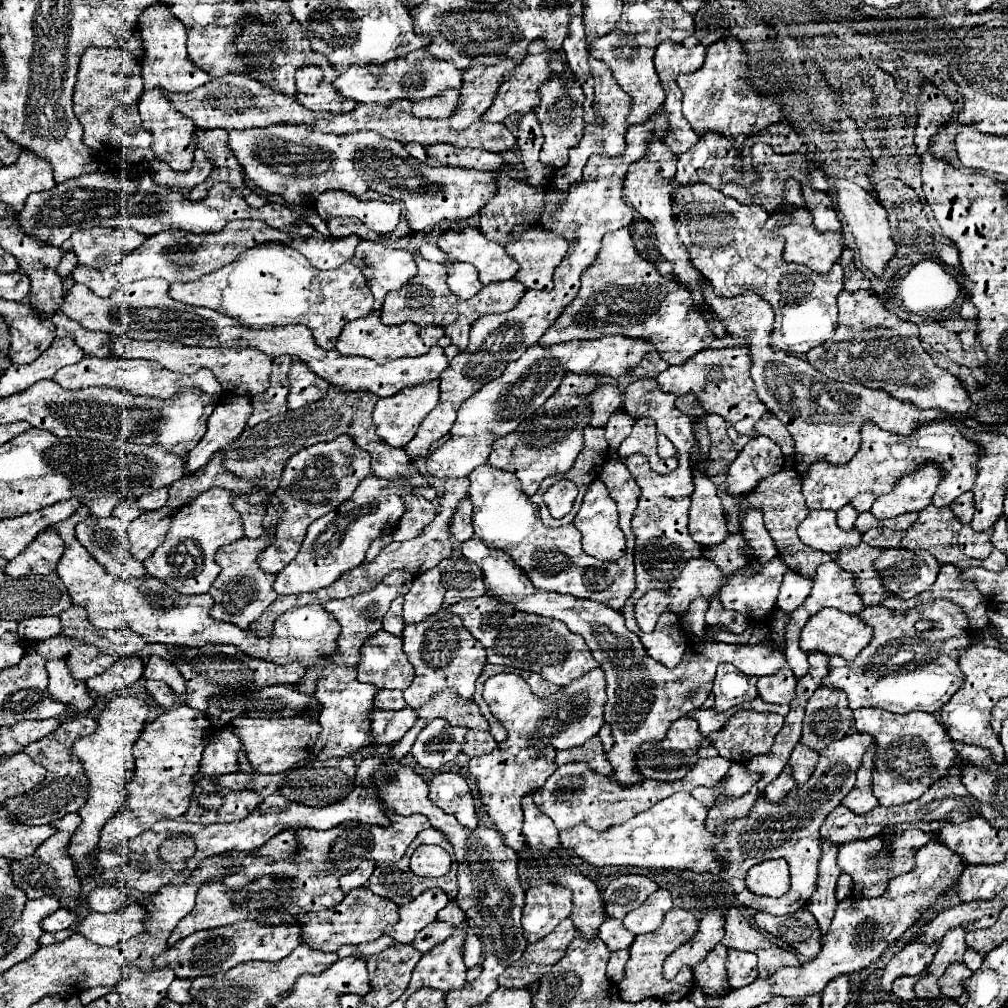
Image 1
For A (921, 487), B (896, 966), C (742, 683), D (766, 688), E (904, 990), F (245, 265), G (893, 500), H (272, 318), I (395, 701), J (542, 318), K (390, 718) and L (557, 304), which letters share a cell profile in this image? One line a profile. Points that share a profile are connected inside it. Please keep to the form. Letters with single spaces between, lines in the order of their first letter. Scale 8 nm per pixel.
A G
B
C
D
E
F H
I
J L
K

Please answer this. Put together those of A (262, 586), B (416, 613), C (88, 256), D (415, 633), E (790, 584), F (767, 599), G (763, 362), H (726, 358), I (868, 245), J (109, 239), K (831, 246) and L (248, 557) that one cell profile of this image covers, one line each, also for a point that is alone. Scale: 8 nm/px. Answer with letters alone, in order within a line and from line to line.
A L
B
C J
D
E
F
G
H
I
K

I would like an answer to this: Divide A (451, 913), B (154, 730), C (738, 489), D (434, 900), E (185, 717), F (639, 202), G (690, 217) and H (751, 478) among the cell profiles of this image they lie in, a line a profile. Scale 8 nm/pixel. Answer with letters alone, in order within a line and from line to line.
A
B E
C H
D
F
G

